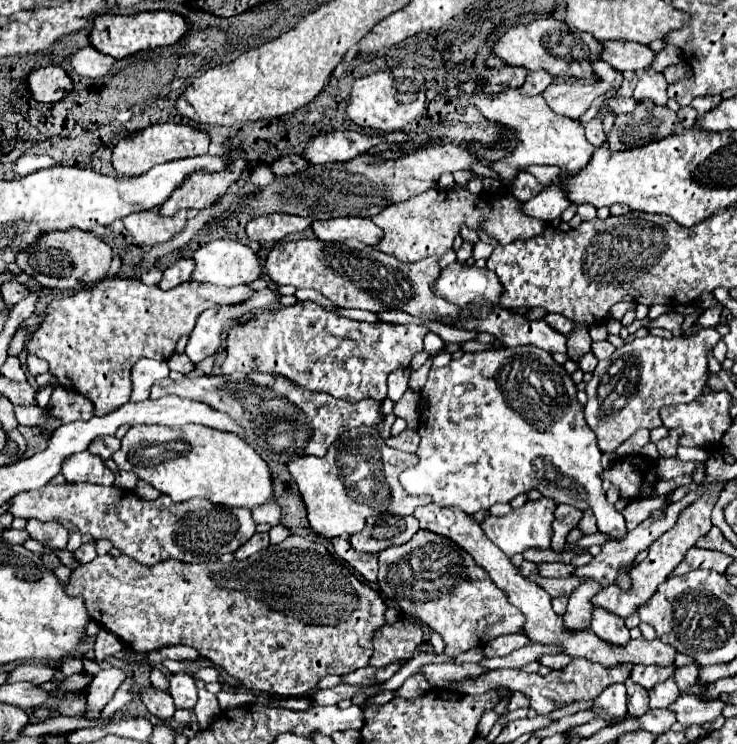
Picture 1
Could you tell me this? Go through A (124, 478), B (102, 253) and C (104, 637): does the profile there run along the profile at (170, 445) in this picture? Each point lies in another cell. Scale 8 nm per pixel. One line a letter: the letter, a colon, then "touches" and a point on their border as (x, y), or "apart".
A: touches (130, 471)
B: apart
C: apart

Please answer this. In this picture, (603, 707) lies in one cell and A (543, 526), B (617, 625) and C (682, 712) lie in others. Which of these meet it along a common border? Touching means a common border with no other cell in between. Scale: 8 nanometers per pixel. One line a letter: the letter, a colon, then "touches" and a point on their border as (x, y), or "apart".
A: apart
B: apart
C: apart

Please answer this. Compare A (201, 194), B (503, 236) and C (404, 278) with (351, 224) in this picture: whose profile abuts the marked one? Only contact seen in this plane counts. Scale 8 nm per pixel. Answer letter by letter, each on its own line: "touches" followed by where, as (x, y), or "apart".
A: apart
B: touches (378, 227)
C: touches (345, 239)

